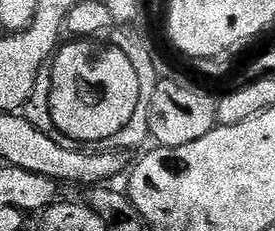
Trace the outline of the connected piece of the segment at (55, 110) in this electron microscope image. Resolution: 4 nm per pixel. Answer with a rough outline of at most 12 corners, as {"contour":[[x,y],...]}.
{"contour":[[63,43],[50,120],[105,142],[132,120],[139,79],[127,54]]}

